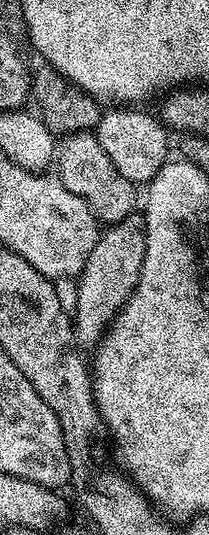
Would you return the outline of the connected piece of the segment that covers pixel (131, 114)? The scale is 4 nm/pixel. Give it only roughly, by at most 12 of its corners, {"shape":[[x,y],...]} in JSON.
{"shape":[[135,106],[93,129],[117,174],[150,184],[169,160],[168,129]]}

